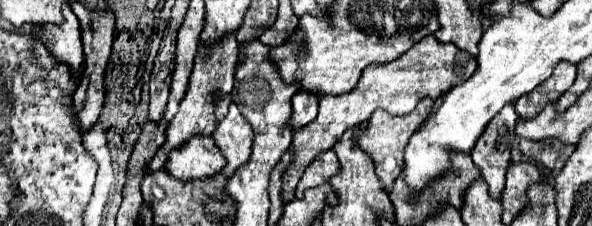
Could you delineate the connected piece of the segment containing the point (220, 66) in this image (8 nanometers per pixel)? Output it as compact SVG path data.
M228 32L228 36L220 42L216 42L216 44L200 44L198 46L198 54L196 54L196 62L194 62L194 70L192 70L192 76L190 76L188 90L186 90L186 94L180 102L178 114L172 118L172 122L166 130L166 142L162 144L162 148L156 152L156 156L148 164L150 170L164 168L168 152L178 148L180 144L184 144L190 136L212 134L216 130L216 114L214 114L216 104L218 104L218 100L228 96L234 88L236 58L238 58L238 42L236 42L234 32Z

